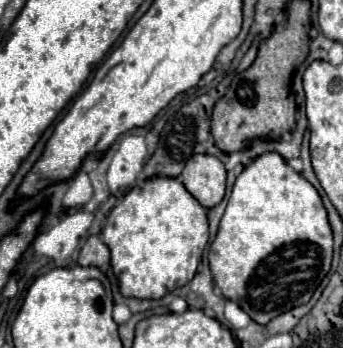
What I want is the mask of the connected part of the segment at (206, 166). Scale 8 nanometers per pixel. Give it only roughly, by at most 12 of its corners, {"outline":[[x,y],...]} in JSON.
{"outline":[[208,154],[192,156],[182,184],[204,206],[222,202],[226,168]]}

